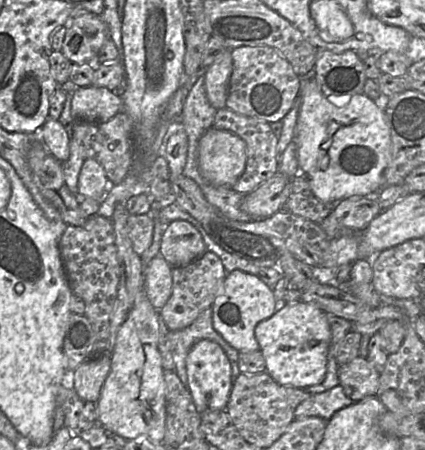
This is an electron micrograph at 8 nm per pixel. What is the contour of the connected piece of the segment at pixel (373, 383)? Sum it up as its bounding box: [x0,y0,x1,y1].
[338,356,381,402]

